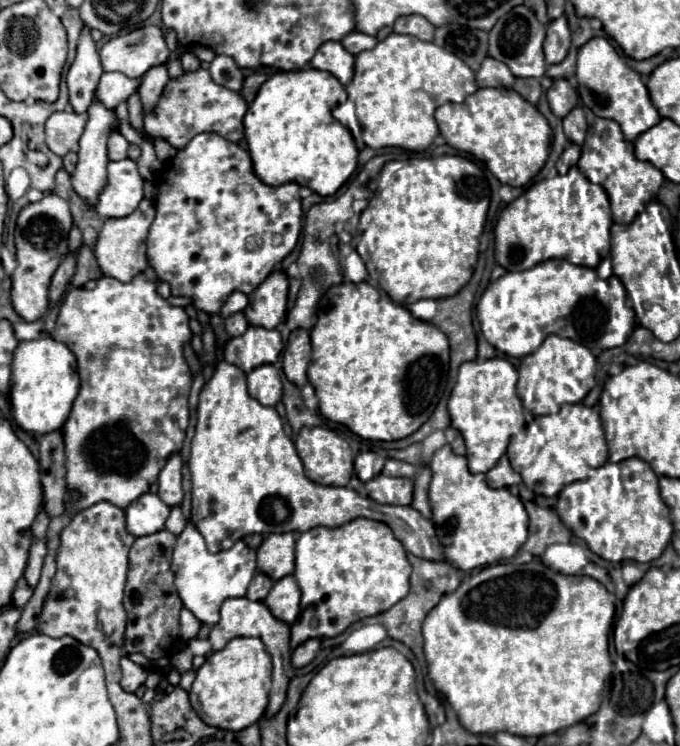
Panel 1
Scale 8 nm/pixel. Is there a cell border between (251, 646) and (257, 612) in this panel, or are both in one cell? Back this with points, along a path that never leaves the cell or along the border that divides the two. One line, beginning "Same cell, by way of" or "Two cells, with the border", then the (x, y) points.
Two cells, with the border (212, 652), (220, 651), (235, 637), (247, 636), (261, 639), (267, 651), (271, 654), (272, 664), (274, 664), (269, 698)

